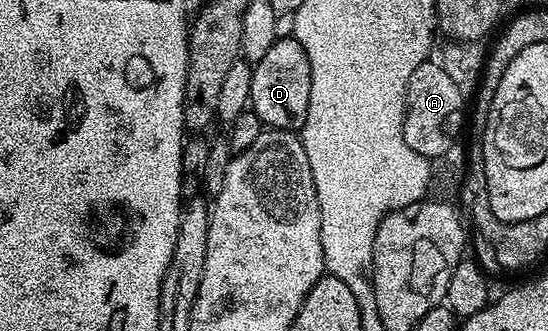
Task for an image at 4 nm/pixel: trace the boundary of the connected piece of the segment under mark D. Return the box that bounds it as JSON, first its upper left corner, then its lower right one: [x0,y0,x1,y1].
[249,38,311,132]

